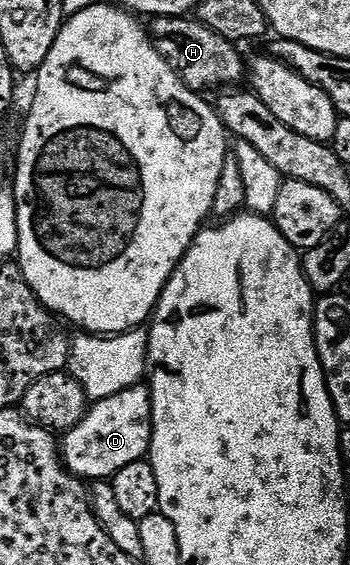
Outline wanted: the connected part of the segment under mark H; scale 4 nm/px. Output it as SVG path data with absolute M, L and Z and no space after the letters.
M195 17L158 18L151 23L150 35L152 42L170 68L191 90L207 92L215 86L232 88L243 83L246 78L246 58L239 54L237 43L218 36L206 24L202 24Z

